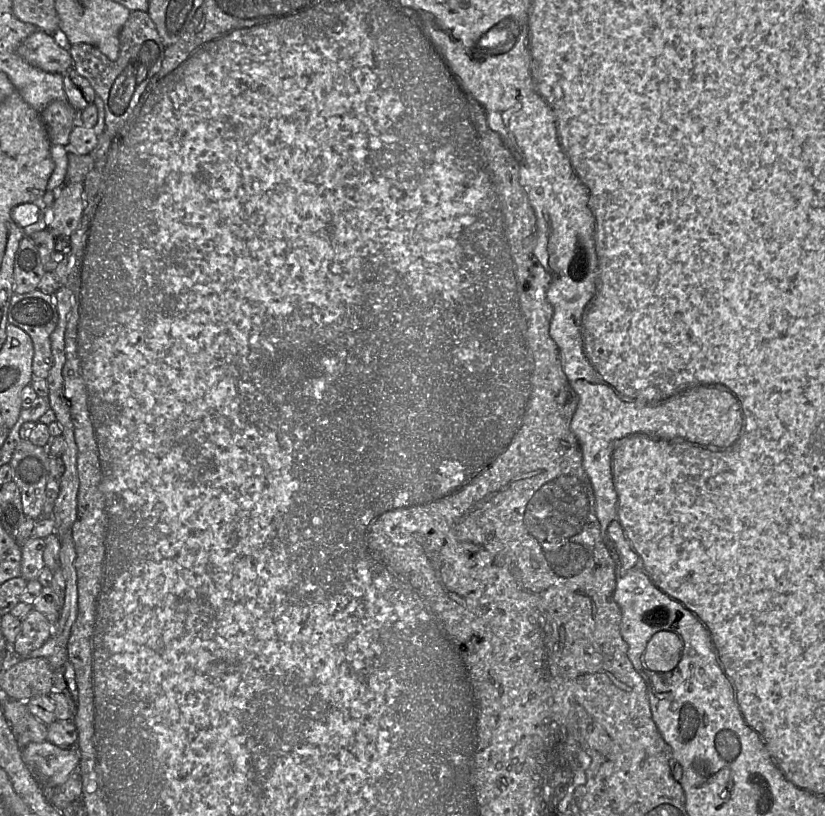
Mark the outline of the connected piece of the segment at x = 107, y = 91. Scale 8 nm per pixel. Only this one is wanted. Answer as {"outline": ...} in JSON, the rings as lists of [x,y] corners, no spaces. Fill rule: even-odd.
{"outline":[[[132,11],[119,33],[119,55],[115,61],[108,59],[97,47],[79,43],[68,47],[72,59],[72,68],[84,77],[95,93],[102,99],[105,108],[105,131],[112,137],[116,136],[125,125],[127,118],[138,104],[152,77],[160,70],[165,49],[155,24],[143,11]]]}

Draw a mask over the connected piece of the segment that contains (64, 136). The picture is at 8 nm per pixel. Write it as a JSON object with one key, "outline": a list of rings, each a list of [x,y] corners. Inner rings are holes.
{"outline":[[[67,99],[52,101],[42,110],[40,116],[51,144],[68,146],[79,114]]]}

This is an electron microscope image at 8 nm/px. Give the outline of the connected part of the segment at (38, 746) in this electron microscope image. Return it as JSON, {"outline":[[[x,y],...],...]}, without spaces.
{"outline":[[[47,740],[28,743],[21,748],[21,757],[42,790],[64,783],[80,762],[75,747],[59,747]]]}

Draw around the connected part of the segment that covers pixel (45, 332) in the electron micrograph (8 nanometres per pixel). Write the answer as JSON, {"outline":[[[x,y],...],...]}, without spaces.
{"outline":[[[39,289],[25,294],[14,293],[9,307],[8,321],[23,329],[32,339],[34,346],[33,378],[48,378],[53,366],[52,334],[58,320],[55,294],[47,294]]]}

